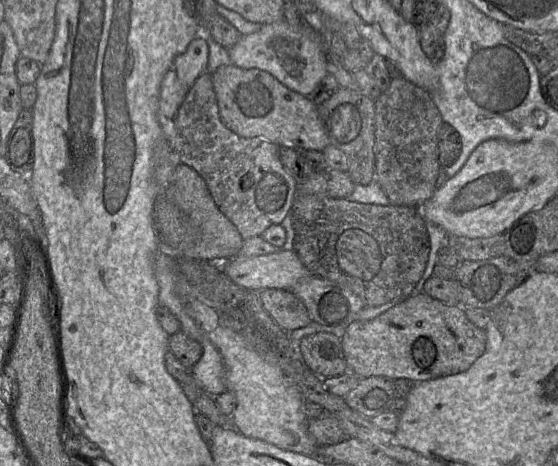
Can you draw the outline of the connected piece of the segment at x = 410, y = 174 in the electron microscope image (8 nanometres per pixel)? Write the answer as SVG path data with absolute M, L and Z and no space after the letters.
M404 77L392 79L389 88L375 99L375 182L386 193L392 205L416 207L422 210L434 195L442 171L437 133L443 123L431 94Z

